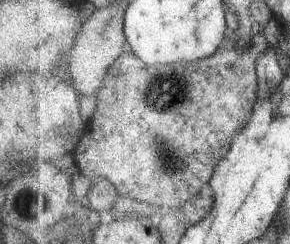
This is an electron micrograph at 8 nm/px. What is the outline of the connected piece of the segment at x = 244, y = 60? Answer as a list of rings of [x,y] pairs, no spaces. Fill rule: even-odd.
[[[261,33],[250,41],[250,46],[247,46],[244,52],[238,50],[237,47],[224,46],[219,48],[214,56],[203,60],[179,62],[177,64],[147,65],[135,52],[129,52],[128,48],[109,67],[103,85],[99,88],[99,95],[97,97],[99,97],[99,133],[101,135],[97,139],[97,111],[95,111],[93,123],[91,123],[91,133],[87,135],[87,137],[91,137],[91,141],[87,143],[86,149],[83,149],[81,145],[77,149],[79,151],[77,153],[77,163],[79,163],[78,166],[81,169],[81,173],[89,179],[106,177],[117,189],[120,196],[133,198],[134,200],[145,202],[161,209],[169,206],[179,209],[192,199],[195,199],[199,191],[201,191],[201,187],[210,183],[219,160],[231,149],[234,135],[239,133],[248,124],[258,97],[258,59],[269,49],[269,41]]]

